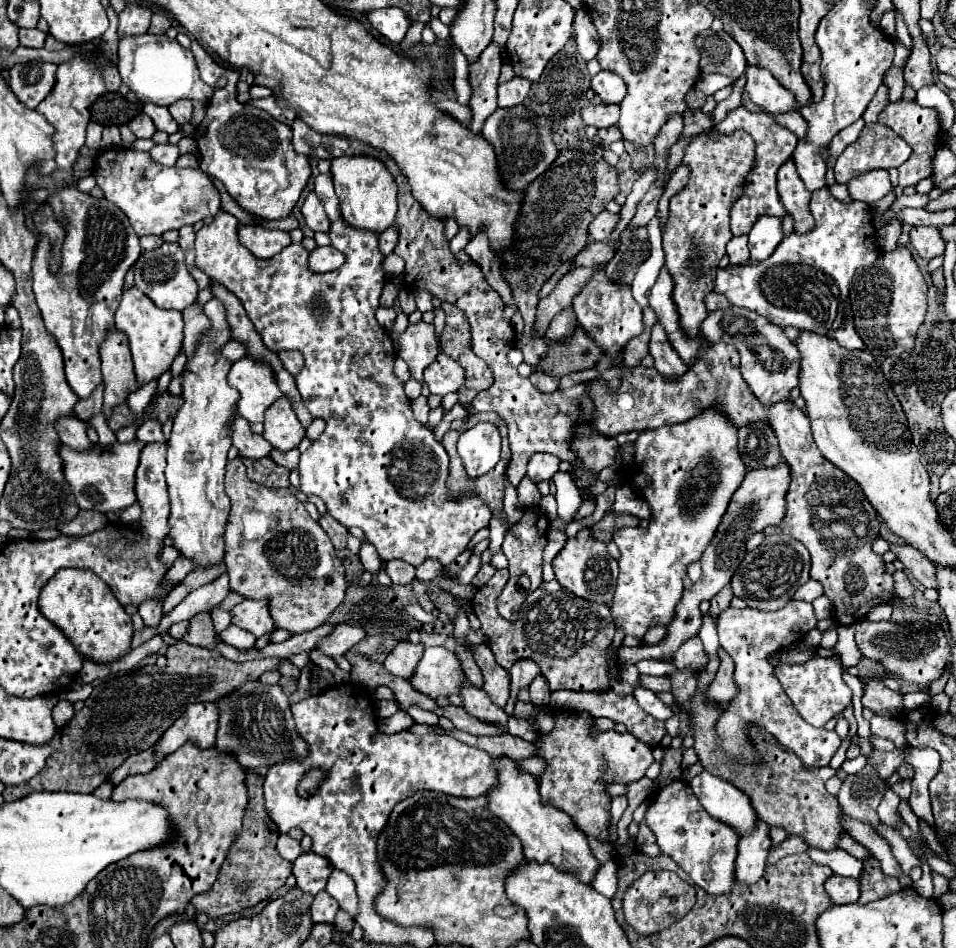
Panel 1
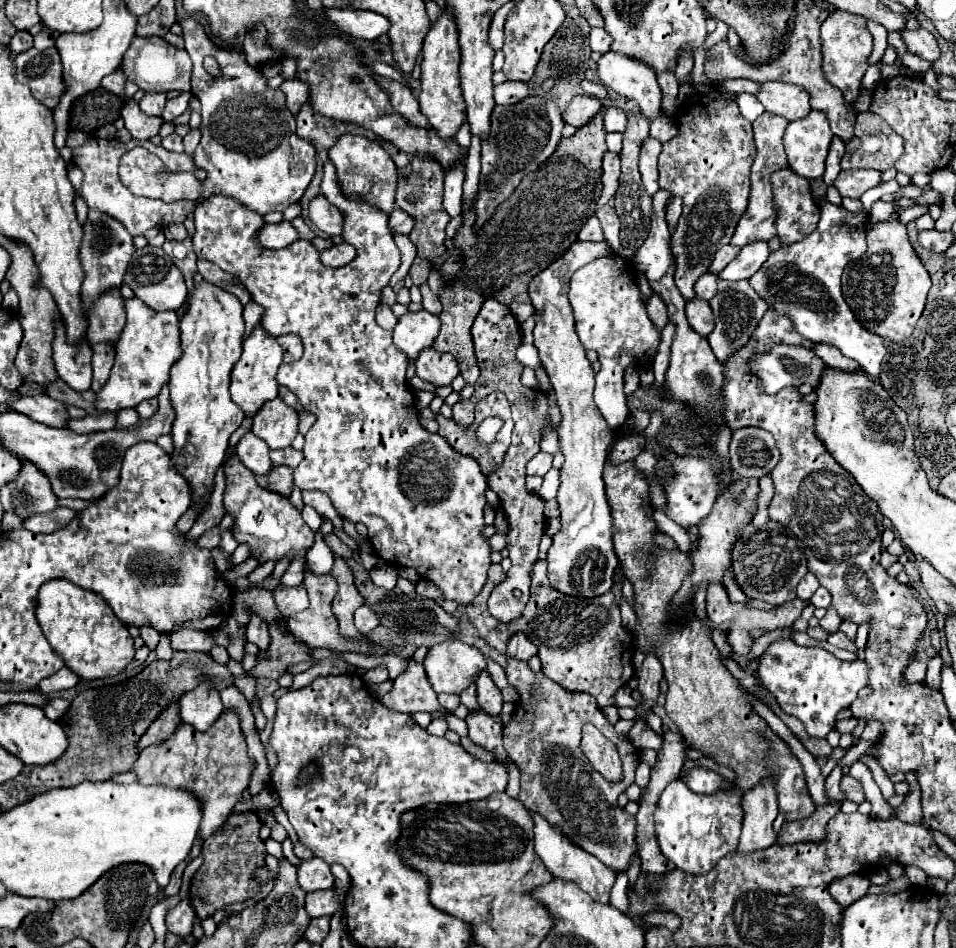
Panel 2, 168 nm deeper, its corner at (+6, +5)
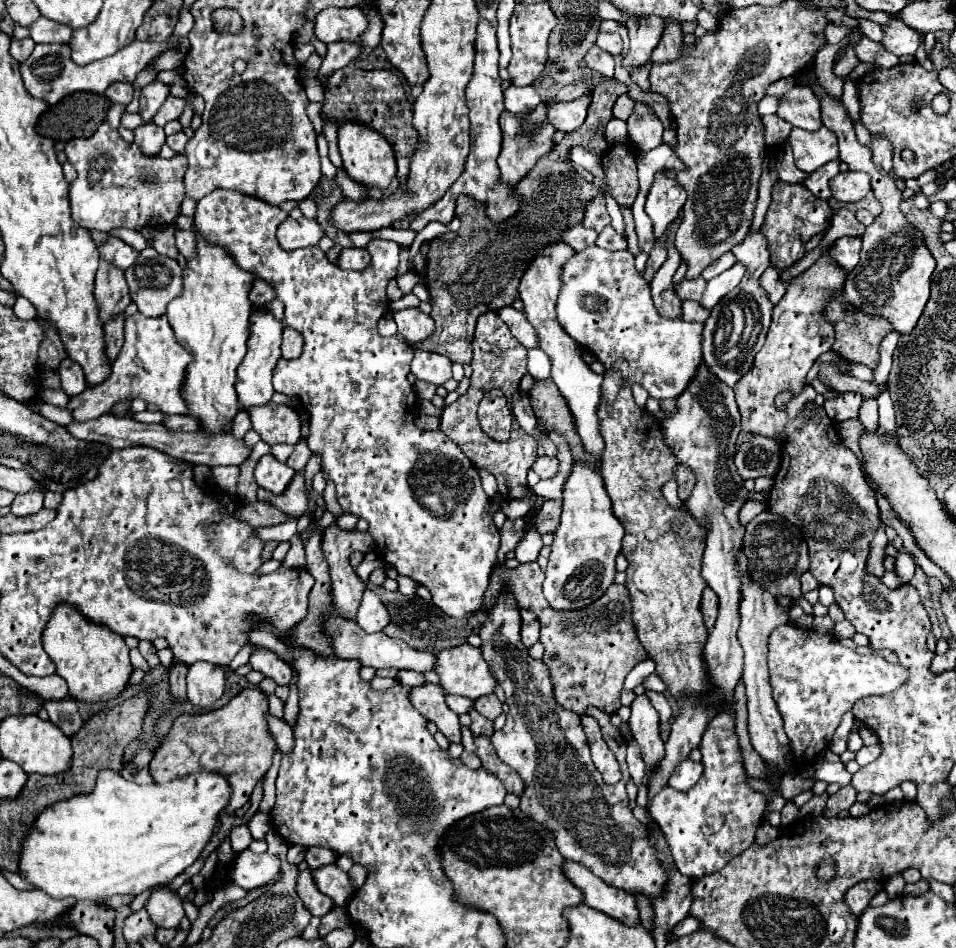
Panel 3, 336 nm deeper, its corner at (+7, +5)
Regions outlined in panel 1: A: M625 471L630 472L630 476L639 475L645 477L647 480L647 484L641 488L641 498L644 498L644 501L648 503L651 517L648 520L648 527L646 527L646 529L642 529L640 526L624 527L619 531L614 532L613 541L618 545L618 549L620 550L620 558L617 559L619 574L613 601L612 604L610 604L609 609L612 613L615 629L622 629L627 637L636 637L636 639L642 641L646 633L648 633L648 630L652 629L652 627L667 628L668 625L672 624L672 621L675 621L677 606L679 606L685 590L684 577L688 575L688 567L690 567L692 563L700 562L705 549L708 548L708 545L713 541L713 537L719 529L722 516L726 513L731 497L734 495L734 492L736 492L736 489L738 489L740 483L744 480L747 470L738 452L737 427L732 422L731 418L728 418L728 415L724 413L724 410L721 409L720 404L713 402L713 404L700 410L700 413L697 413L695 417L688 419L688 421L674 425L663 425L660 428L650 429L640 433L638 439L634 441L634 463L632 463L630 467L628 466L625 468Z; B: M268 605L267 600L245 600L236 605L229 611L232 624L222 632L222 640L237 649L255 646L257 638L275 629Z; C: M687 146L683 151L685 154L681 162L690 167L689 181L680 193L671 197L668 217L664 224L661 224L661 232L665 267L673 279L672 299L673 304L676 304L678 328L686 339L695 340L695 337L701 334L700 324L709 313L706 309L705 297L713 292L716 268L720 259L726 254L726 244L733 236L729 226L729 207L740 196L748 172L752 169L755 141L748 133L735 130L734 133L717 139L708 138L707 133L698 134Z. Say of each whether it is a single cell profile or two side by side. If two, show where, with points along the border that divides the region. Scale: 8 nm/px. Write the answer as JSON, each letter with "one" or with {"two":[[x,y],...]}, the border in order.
{"A":"one","B":{"two":[[232,624],[248,630],[256,638]]},"C":"one"}

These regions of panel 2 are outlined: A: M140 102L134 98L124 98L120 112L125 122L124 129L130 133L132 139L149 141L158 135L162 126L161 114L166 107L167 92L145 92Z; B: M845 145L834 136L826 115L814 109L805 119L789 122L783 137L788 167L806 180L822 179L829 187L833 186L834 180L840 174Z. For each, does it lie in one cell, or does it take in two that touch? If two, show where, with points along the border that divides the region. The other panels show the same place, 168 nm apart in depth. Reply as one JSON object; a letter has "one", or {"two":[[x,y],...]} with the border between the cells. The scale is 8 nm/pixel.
{"A":{"two":[[139,102],[138,106],[146,114],[160,117]]},"B":{"two":[[834,136],[831,139],[824,160],[822,178]]}}

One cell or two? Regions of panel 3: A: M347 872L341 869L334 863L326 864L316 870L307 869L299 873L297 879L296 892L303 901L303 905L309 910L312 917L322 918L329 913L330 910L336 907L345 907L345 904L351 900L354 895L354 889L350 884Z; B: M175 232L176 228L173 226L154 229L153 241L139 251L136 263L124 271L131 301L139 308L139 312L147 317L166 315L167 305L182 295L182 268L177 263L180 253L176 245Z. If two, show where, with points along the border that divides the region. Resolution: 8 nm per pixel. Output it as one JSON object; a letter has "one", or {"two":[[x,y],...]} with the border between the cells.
{"A":{"two":[[310,870],[312,881],[336,906]]},"B":{"two":[[149,243],[160,253],[176,259]]}}

